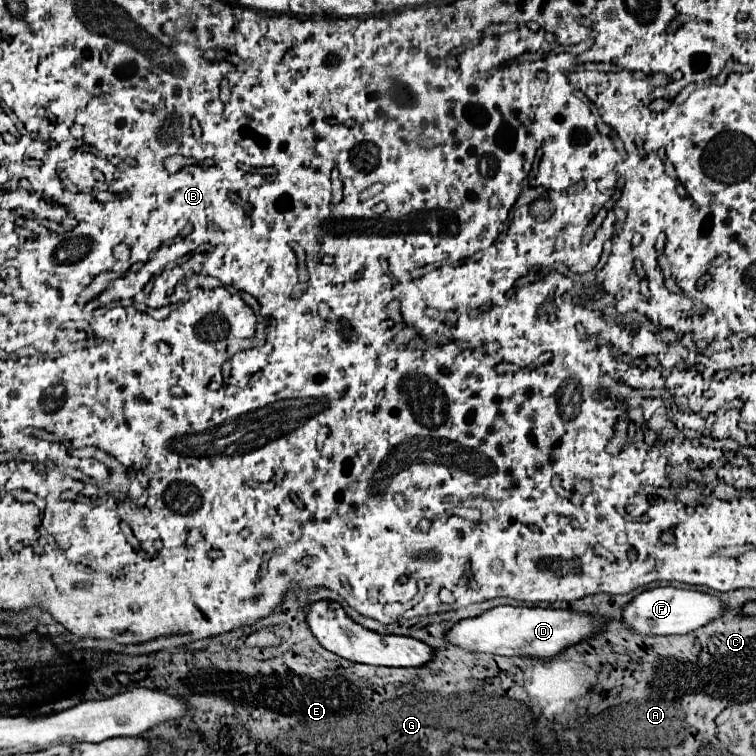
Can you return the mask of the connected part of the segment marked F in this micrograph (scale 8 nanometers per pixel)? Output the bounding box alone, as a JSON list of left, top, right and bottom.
[622,587,726,635]

